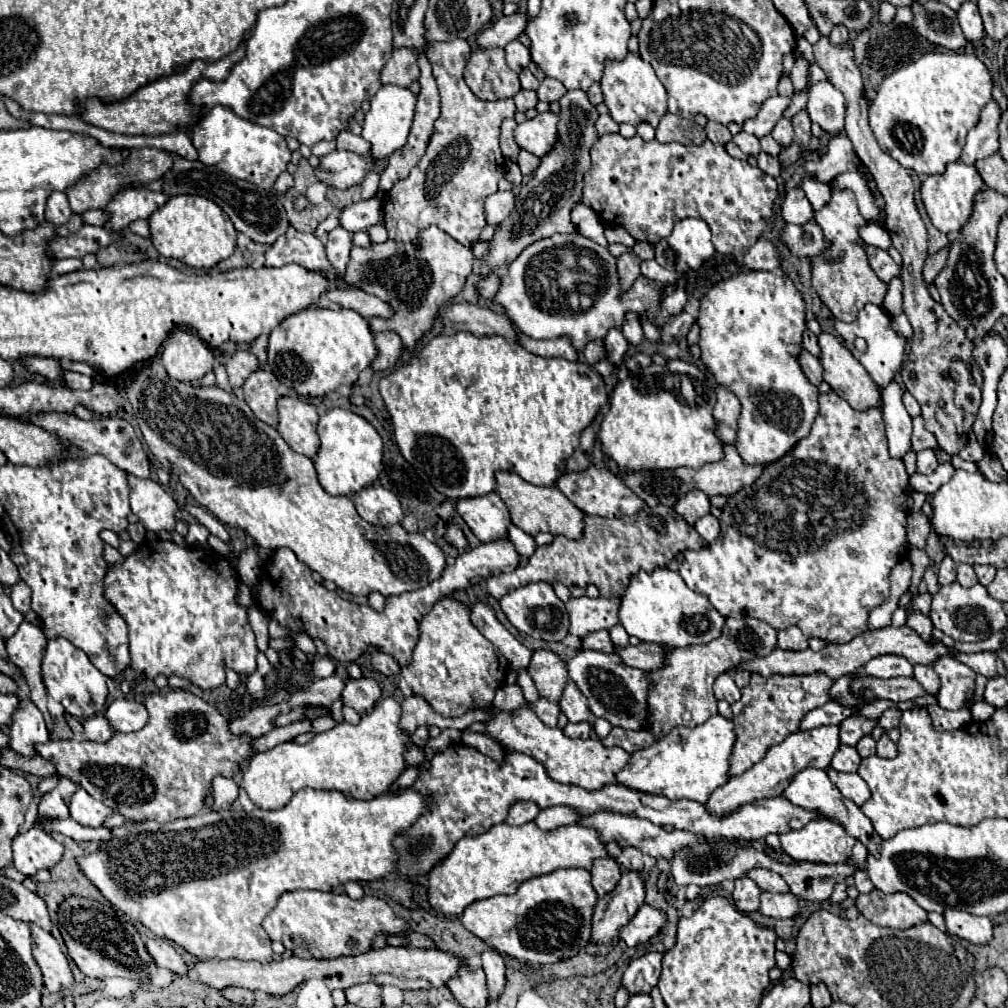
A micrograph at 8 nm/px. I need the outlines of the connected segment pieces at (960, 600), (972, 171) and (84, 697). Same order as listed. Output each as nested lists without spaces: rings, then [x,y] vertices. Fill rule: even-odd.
[[[957,581],[945,587],[939,587],[939,591],[933,595],[929,617],[933,621],[933,627],[941,629],[945,635],[953,637],[955,641],[985,641],[993,633],[1005,629],[1007,615],[999,601],[987,595],[983,585],[973,585],[971,589],[961,587]]]
[[[955,161],[955,163],[947,165],[945,173],[925,177],[925,181],[921,183],[921,197],[923,197],[925,209],[927,209],[933,225],[943,233],[957,233],[969,221],[973,203],[975,203],[975,195],[981,189],[983,189],[983,179],[979,175],[979,171],[971,165]]]
[[[51,639],[47,641],[45,657],[41,663],[43,681],[49,691],[49,695],[63,705],[67,713],[71,713],[77,719],[87,719],[103,711],[105,707],[105,695],[107,695],[107,677],[89,661],[89,657],[73,647],[67,639]]]

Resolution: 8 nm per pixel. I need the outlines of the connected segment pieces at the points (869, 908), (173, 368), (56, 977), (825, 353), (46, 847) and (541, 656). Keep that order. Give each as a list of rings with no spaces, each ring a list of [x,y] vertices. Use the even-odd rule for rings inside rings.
[[[873,889],[867,895],[859,895],[855,899],[855,907],[871,923],[891,929],[907,929],[929,921],[927,911],[923,907],[917,907],[917,903],[905,893],[885,895],[883,891]]]
[[[175,329],[165,341],[161,363],[171,379],[197,381],[213,369],[215,357],[209,345],[189,329]]]
[[[31,925],[33,931],[33,955],[43,971],[43,979],[45,979],[45,989],[49,989],[49,993],[59,993],[63,989],[73,987],[73,973],[69,967],[69,959],[67,955],[61,951],[59,943],[53,939],[51,933],[41,931],[41,927]]]
[[[821,333],[819,335],[819,345],[821,345],[821,363],[825,369],[825,381],[831,385],[831,389],[841,395],[853,409],[857,411],[867,411],[871,407],[883,407],[881,401],[881,389],[873,383],[869,373],[861,367],[861,363],[851,355],[851,351],[839,343],[831,333]]]
[[[39,825],[13,839],[13,865],[25,875],[33,877],[39,869],[51,869],[59,863],[61,855],[63,845]]]
[[[535,651],[529,665],[529,675],[535,681],[535,687],[541,697],[557,703],[561,699],[561,693],[567,685],[567,671],[565,663],[555,655],[553,651]]]

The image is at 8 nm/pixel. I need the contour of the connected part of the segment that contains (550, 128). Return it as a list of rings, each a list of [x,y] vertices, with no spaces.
[[[549,111],[539,113],[535,119],[517,125],[513,135],[521,149],[541,157],[549,153],[549,147],[553,147],[553,139],[557,139],[557,115]]]

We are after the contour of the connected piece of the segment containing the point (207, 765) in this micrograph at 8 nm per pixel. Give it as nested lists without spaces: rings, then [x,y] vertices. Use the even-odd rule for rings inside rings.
[[[169,689],[165,693],[145,693],[143,705],[147,707],[149,721],[135,733],[113,735],[107,743],[49,739],[37,745],[37,751],[57,767],[59,775],[81,783],[89,795],[127,819],[155,819],[165,823],[179,817],[193,817],[205,807],[205,797],[211,793],[211,779],[215,775],[235,777],[241,771],[241,763],[253,757],[255,737],[231,733],[229,719],[191,691]],[[183,717],[189,727],[189,739],[183,739],[179,731]]]

